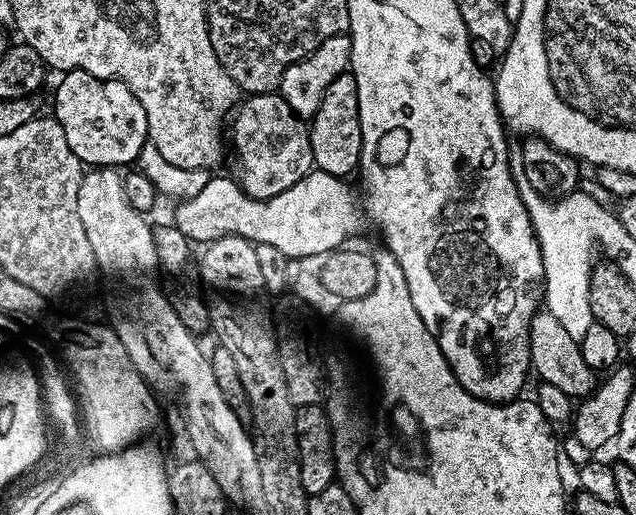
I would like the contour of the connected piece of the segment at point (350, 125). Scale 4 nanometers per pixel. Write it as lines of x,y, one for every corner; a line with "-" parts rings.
352,72
341,74
323,92
319,112
309,126
314,167
336,178
345,178
361,165
361,125
359,124
359,92

